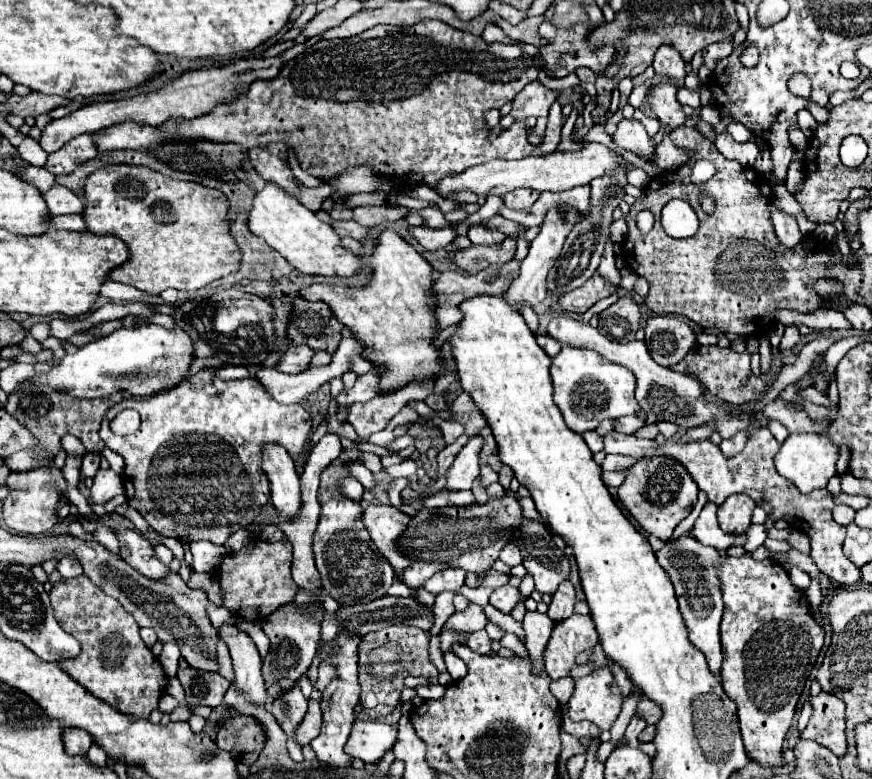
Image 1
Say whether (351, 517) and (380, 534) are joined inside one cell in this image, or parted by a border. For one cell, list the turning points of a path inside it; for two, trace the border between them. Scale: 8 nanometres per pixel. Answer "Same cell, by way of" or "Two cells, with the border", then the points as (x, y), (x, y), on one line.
Two cells, with the border (363, 504), (362, 521), (366, 532), (370, 534), (371, 540), (379, 549), (379, 552), (387, 558), (397, 574)

